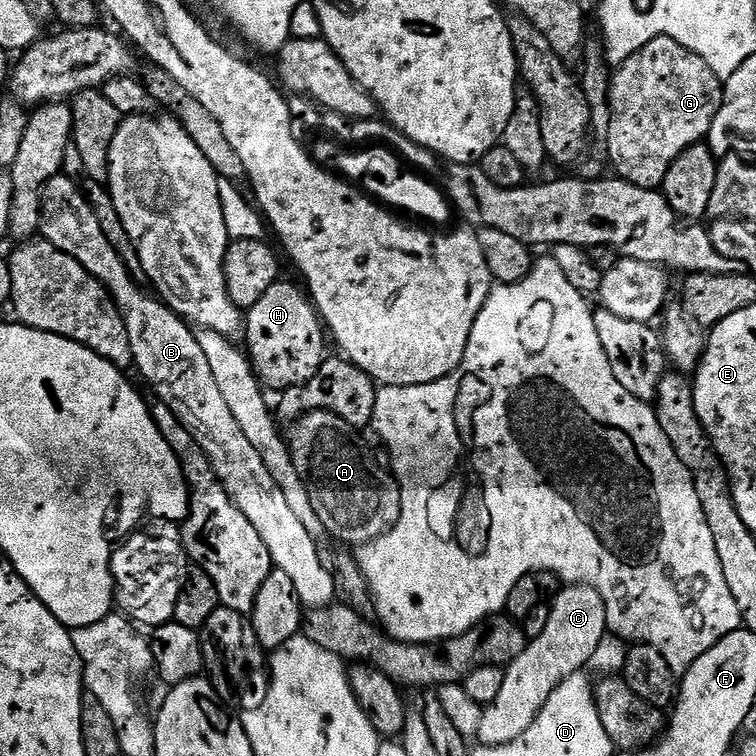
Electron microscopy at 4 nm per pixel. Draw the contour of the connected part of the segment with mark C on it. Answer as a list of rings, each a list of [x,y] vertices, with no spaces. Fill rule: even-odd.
[[[569,584],[555,593],[556,601],[548,612],[548,621],[544,629],[536,637],[525,643],[522,654],[514,658],[504,668],[502,691],[492,704],[484,708],[482,726],[478,726],[478,740],[481,745],[502,746],[514,742],[538,718],[542,706],[546,706],[546,698],[554,694],[554,690],[566,678],[574,673],[587,669],[592,663],[594,650],[598,650],[598,642],[608,632],[606,622],[606,606],[598,594],[598,590],[586,584]]]

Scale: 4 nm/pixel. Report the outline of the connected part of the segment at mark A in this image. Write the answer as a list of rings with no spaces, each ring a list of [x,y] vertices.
[[[305,412],[287,429],[294,466],[310,494],[310,506],[333,541],[359,546],[388,532],[400,517],[400,486],[391,471],[379,468],[360,441],[361,433],[333,412]]]

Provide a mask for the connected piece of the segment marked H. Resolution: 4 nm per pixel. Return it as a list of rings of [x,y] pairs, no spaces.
[[[284,283],[272,284],[270,290],[266,290],[266,294],[262,294],[262,298],[258,298],[258,302],[254,302],[254,306],[247,309],[246,319],[242,324],[242,336],[248,339],[246,355],[252,362],[252,369],[256,372],[257,380],[268,390],[271,388],[283,390],[306,383],[310,378],[314,378],[314,374],[318,374],[321,364],[326,359],[326,353],[324,353],[326,332],[322,327],[320,314],[316,311],[315,304],[305,294],[299,283],[298,285]]]

